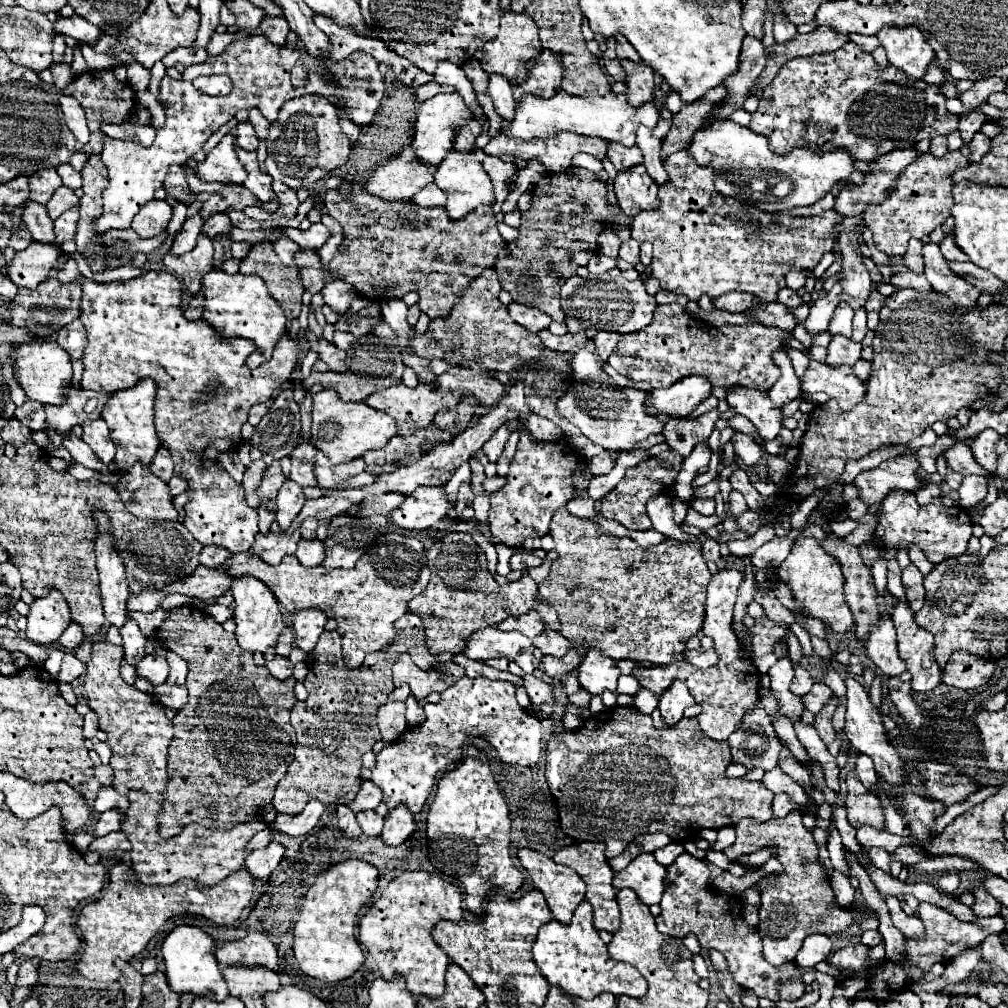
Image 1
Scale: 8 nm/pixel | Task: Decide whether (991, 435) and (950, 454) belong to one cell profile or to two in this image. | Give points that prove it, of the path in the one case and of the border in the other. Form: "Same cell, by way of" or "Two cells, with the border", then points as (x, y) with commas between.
Two cells, with the border (970, 445), (975, 460), (983, 468), (985, 468), (985, 470), (990, 471)

